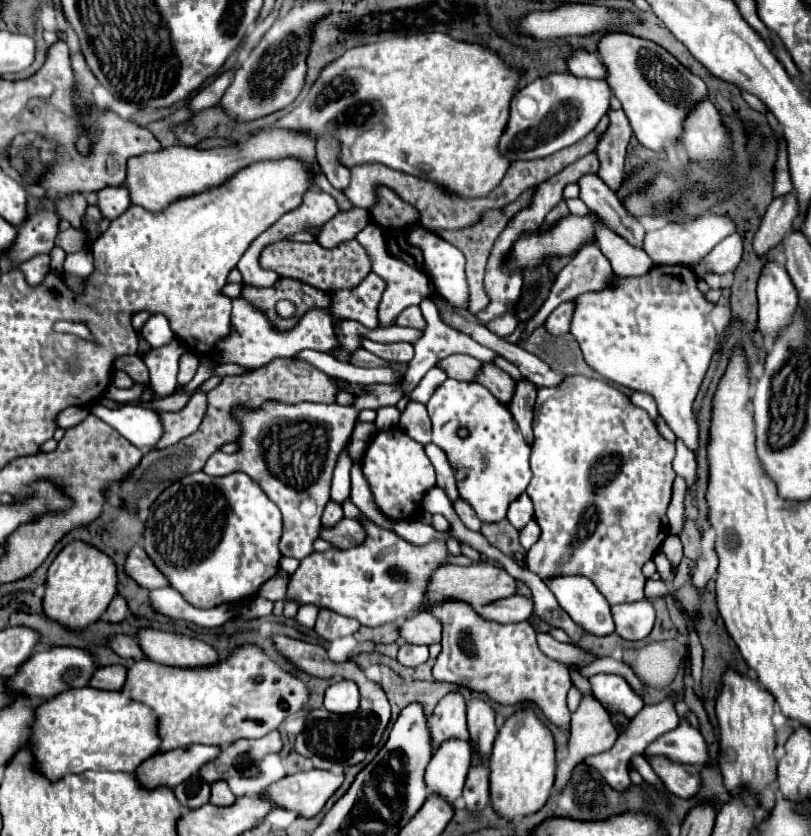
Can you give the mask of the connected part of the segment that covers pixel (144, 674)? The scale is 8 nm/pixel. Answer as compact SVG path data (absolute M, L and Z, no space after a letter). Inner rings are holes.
M258 646L238 648L228 660L218 666L198 668L198 670L178 670L170 666L156 664L152 660L138 660L128 668L126 682L120 690L130 700L146 704L156 710L158 716L158 752L168 752L176 748L186 748L192 744L206 746L230 746L240 738L262 738L276 730L278 724L288 716L298 712L308 700L308 688L294 674L278 668L268 656L262 654Z

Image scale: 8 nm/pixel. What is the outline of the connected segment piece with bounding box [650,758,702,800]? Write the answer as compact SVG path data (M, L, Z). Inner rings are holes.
M650 758L650 764L674 796L688 800L700 792L702 778L694 766L680 766L670 760L662 760L662 758L660 760Z

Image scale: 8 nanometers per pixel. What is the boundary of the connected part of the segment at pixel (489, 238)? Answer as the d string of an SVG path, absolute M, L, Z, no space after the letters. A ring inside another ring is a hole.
M526 190L514 204L508 204L506 208L500 208L500 210L486 210L474 226L468 226L468 228L462 228L462 230L434 230L434 234L440 234L442 240L454 244L454 246L466 256L468 310L470 310L470 314L478 314L480 310L484 310L484 308L490 304L490 298L488 298L488 294L486 294L486 290L484 290L484 266L486 266L486 260L488 260L490 250L492 250L492 246L494 246L494 240L496 240L498 234L506 228L506 224L508 224L510 218L514 218L520 210L524 210L526 206L530 206L532 196L534 196L534 190Z

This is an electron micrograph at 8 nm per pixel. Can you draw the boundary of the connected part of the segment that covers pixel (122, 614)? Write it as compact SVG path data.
M116 596L116 598L110 602L104 618L106 618L110 624L116 624L116 622L122 622L122 620L126 618L126 614L128 614L128 610L126 610L126 600Z

